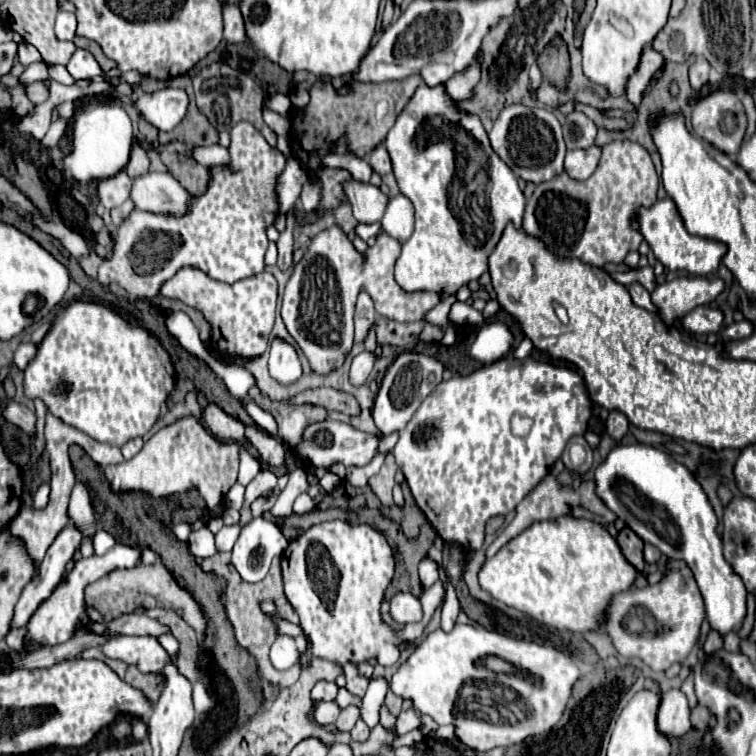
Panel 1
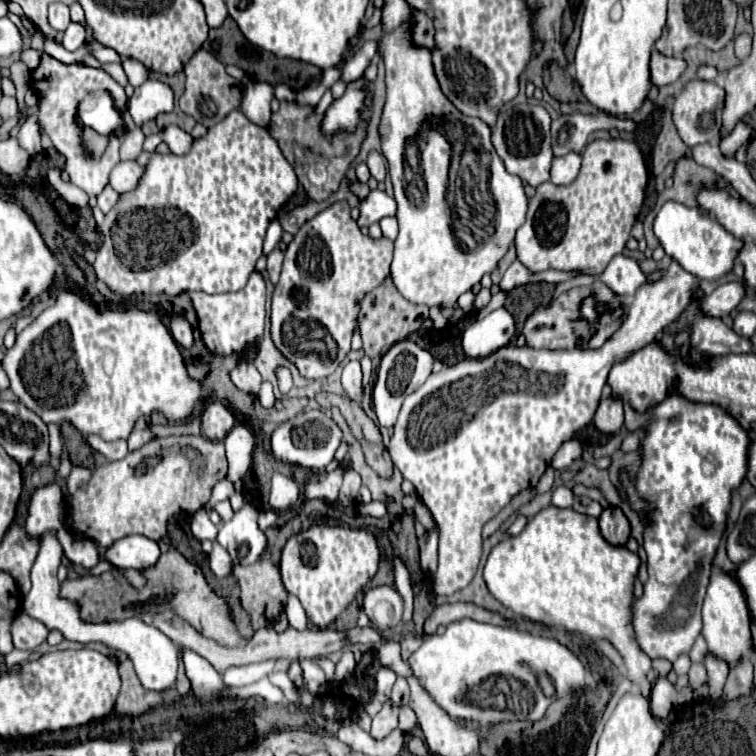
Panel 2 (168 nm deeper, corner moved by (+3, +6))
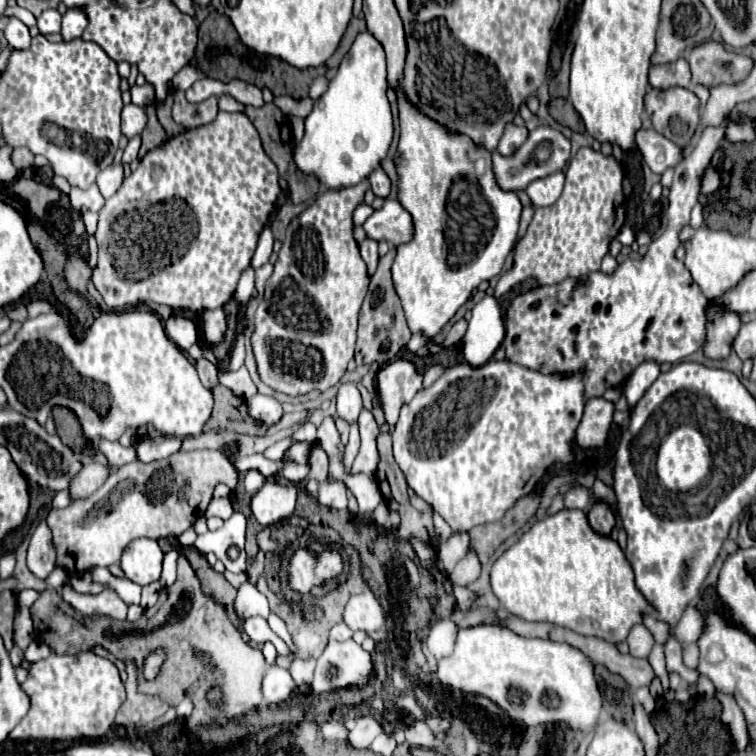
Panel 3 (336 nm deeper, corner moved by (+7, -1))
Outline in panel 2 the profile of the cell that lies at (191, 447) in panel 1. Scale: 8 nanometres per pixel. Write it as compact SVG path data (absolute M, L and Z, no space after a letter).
M166 436L152 438L144 448L128 452L122 460L116 462L98 462L94 468L94 476L90 478L86 488L66 490L66 506L70 512L70 530L78 536L92 538L102 544L102 548L110 546L114 540L120 540L128 534L140 534L150 540L160 540L166 536L166 522L174 514L196 512L200 510L214 488L216 482L226 478L226 454L224 442L212 442L204 436Z

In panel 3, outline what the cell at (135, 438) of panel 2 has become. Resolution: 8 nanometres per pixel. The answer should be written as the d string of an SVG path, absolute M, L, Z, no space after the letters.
M156 437L156 439L142 441L138 445L138 457L144 463L152 463L152 461L158 461L158 459L178 453L180 447L182 447L182 441L176 437Z

